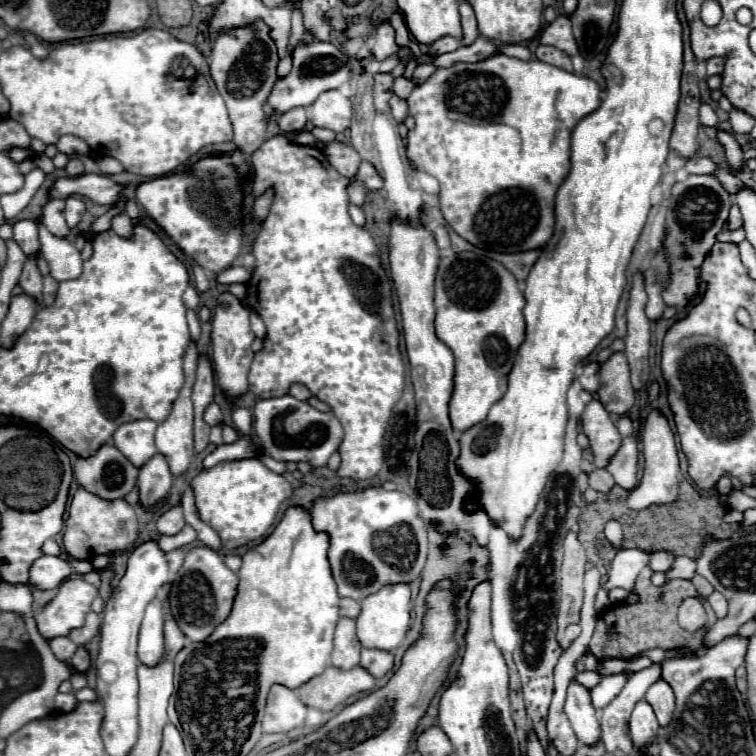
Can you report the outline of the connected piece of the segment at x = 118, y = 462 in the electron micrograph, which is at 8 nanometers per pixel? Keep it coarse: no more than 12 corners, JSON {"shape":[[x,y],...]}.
{"shape":[[113,444],[75,462],[77,484],[125,498],[139,470]]}

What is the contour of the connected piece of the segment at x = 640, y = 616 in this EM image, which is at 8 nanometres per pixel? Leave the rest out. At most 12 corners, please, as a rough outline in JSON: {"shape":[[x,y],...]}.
{"shape":[[689,580],[637,584],[635,604],[601,612],[589,642],[599,662],[651,648],[705,650],[705,630],[677,624],[697,596]]}

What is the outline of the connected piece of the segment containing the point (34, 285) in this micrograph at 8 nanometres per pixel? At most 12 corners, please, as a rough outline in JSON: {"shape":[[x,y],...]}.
{"shape":[[37,254],[27,256],[19,284],[41,302],[43,276]]}

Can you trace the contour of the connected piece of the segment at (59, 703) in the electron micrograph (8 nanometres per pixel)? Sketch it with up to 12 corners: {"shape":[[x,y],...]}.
{"shape":[[73,692],[57,694],[55,708],[59,712],[75,710],[77,698]]}

